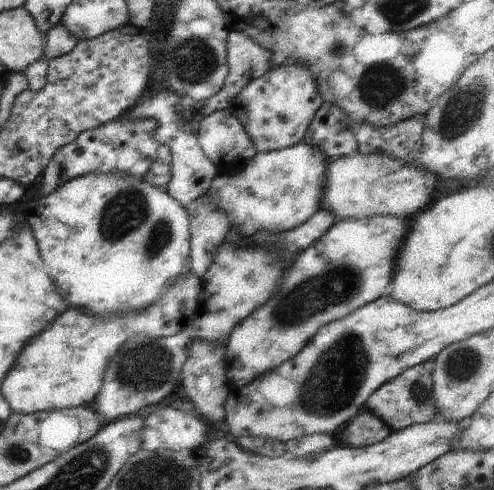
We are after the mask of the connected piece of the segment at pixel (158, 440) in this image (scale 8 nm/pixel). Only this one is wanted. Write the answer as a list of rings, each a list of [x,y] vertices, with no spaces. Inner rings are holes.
[[[162,408],[158,412],[152,412],[148,418],[143,420],[140,449],[149,452],[158,450],[183,452],[200,448],[204,442],[208,441],[205,436],[207,426],[204,422],[206,421],[195,410],[182,412],[182,410],[174,410],[174,408]]]

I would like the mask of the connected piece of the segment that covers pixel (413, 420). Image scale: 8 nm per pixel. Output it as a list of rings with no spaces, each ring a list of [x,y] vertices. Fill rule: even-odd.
[[[422,363],[407,369],[372,392],[365,404],[365,410],[379,417],[392,431],[438,419],[431,372],[426,370]]]

